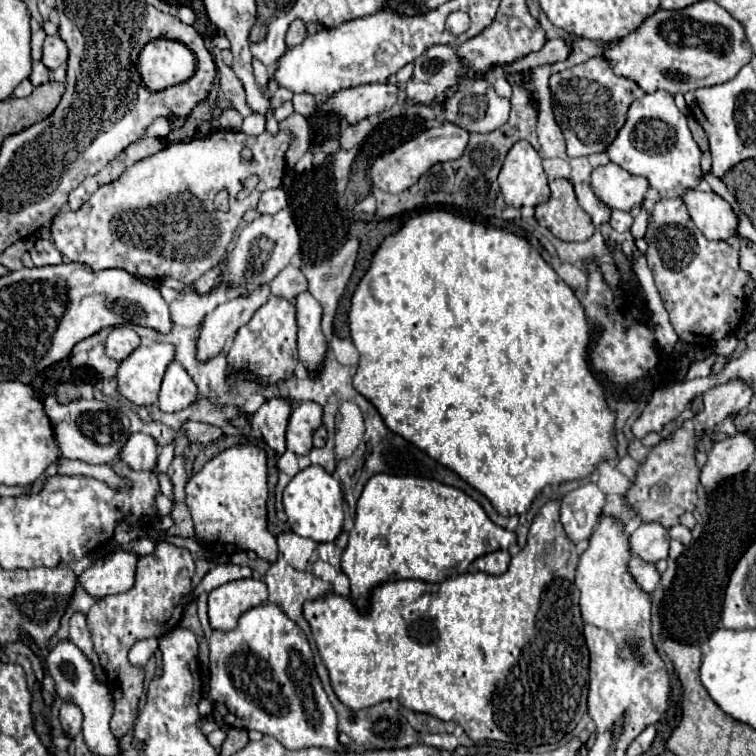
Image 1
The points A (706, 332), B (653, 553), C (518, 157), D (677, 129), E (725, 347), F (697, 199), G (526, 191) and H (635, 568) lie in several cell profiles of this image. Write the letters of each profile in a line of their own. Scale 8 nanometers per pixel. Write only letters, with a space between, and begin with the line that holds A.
A
B
C G
D
E
F
H

